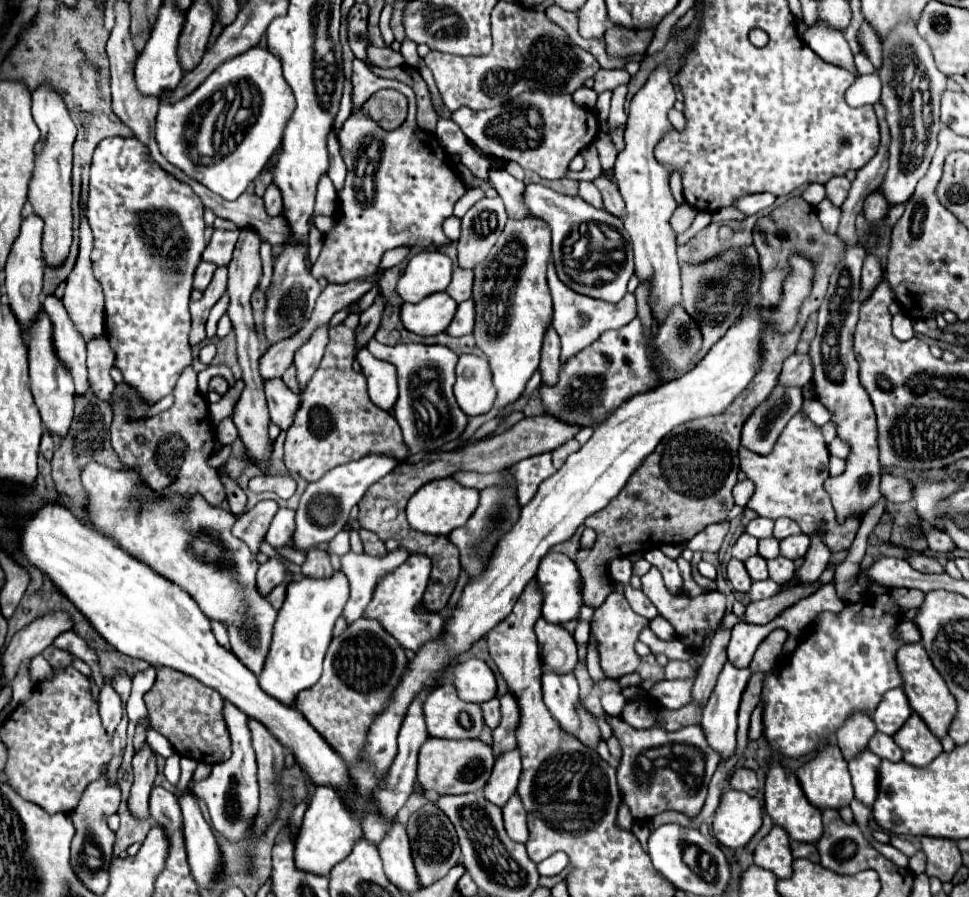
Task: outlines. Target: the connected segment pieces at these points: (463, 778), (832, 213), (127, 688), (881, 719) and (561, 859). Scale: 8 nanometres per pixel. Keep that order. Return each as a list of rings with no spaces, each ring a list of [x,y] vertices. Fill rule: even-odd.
[[[427,738],[427,742],[419,748],[419,768],[417,780],[425,792],[433,792],[437,796],[445,794],[467,794],[481,792],[487,784],[495,758],[491,746],[481,740],[443,740],[443,738]]]
[[[827,198],[817,206],[817,216],[819,216],[819,220],[821,220],[825,232],[831,232],[831,234],[837,232],[839,212],[841,212],[841,208],[835,208]]]
[[[117,674],[111,682],[113,682],[113,688],[117,690],[117,694],[119,694],[123,706],[125,706],[127,698],[129,698],[129,692],[131,692],[131,678],[129,678],[127,674]]]
[[[895,688],[887,692],[879,702],[879,708],[873,712],[873,722],[879,732],[893,736],[909,716],[911,716],[911,706],[907,702],[903,688]]]
[[[555,852],[553,856],[549,856],[547,860],[537,864],[537,872],[541,876],[557,876],[563,872],[563,868],[567,866],[567,854],[565,852]]]

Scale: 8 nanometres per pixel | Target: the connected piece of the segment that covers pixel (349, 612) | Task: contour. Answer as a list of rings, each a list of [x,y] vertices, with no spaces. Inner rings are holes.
[[[397,548],[381,558],[369,554],[355,554],[355,552],[347,552],[345,556],[341,556],[343,564],[341,570],[347,576],[351,588],[349,600],[341,614],[347,624],[353,624],[357,618],[361,618],[363,608],[367,608],[371,600],[373,584],[379,582],[379,578],[385,576],[387,572],[401,566],[409,558],[409,554],[411,552],[407,552],[407,548]]]

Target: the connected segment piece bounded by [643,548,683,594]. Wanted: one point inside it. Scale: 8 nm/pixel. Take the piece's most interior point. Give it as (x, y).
(668, 568)

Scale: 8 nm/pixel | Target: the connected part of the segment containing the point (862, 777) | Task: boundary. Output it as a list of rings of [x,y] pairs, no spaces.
[[[865,748],[855,758],[849,760],[849,772],[853,778],[855,798],[869,806],[875,802],[875,796],[877,796],[879,764],[881,764],[881,758],[875,756],[869,748]]]

